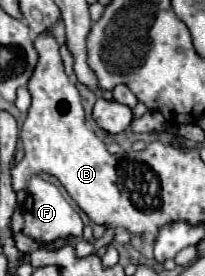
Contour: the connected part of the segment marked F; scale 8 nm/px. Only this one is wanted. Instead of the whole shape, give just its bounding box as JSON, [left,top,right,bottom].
[24,177,82,243]

